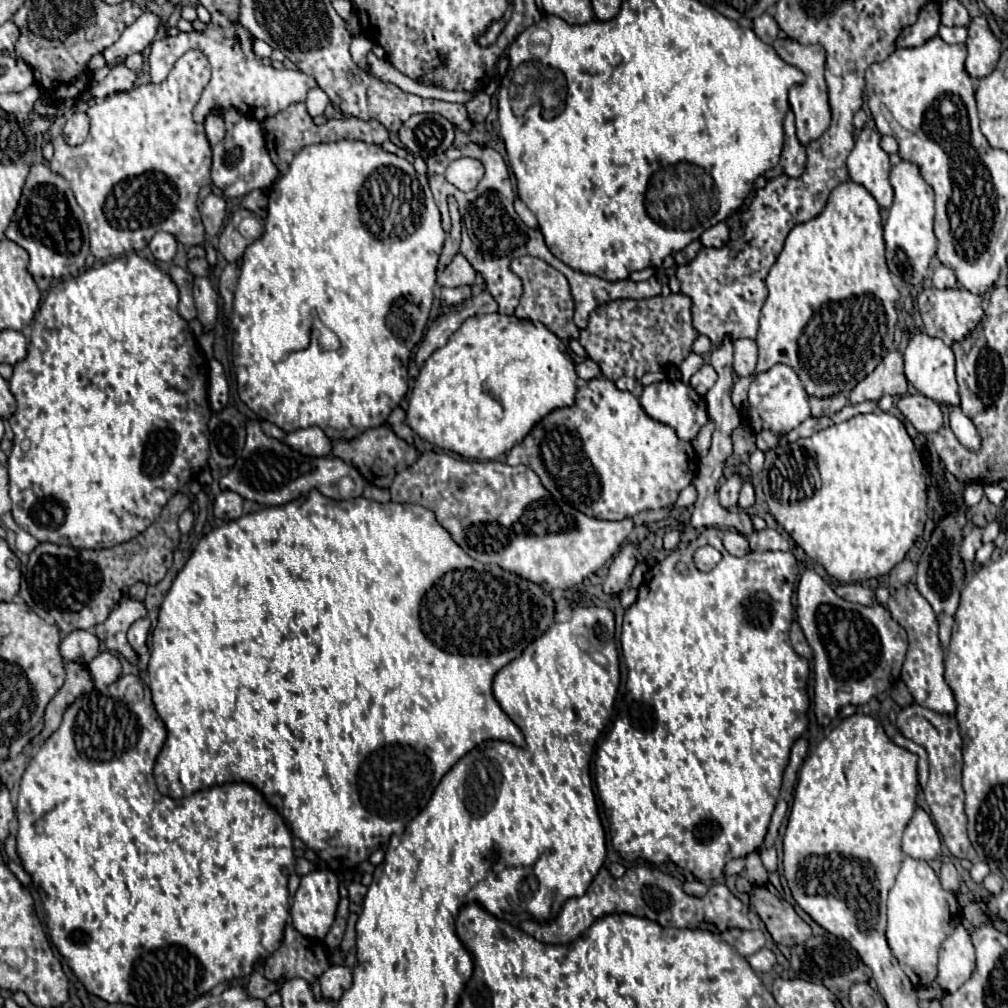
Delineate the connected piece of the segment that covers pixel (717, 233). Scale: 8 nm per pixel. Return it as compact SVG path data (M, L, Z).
M721 221L715 227L709 227L699 239L703 247L723 247L723 241L729 239L729 227L725 221Z

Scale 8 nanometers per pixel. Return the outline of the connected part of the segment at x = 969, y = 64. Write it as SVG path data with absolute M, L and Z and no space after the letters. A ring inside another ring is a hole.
M983 15L973 17L969 23L967 51L969 51L969 55L967 55L965 67L967 67L967 73L975 79L987 77L999 61L1001 41L991 31L991 27Z

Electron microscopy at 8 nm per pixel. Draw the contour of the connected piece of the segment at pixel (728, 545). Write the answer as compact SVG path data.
M725 531L723 545L735 557L741 557L741 555L749 553L749 541L747 541L747 537L741 535L741 533L737 533L737 531Z

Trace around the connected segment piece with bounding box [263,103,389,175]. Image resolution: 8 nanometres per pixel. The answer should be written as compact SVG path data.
M293 103L287 109L283 109L281 113L265 119L263 121L263 131L265 131L267 151L269 151L271 159L273 159L273 163L279 167L281 175L289 169L293 157L307 145L329 143L329 141L339 141L339 139L359 139L359 141L365 141L365 143L381 145L381 143L385 143L389 139L387 129L379 121L369 121L367 123L367 121L361 121L357 117L347 117L347 119L329 119L323 125L315 125L311 115L305 109L305 103Z

